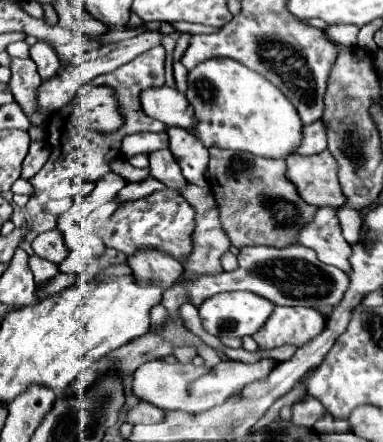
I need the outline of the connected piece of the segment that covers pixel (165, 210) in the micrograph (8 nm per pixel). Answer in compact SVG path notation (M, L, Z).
M166 188L162 192L152 192L146 198L118 204L118 210L108 218L102 230L102 242L108 248L124 252L126 256L132 256L142 248L152 248L184 264L194 248L192 232L194 232L194 208L176 190Z

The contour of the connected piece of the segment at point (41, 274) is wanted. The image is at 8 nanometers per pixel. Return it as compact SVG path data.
M30 256L28 258L28 266L30 266L32 274L34 274L34 282L36 284L42 284L42 282L46 282L46 280L50 280L50 278L54 278L58 274L58 266L48 262L48 260L44 260L44 258Z

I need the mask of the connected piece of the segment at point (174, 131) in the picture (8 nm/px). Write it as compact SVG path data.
M170 128L168 136L170 152L178 156L178 164L186 180L198 186L208 186L208 148L182 128Z

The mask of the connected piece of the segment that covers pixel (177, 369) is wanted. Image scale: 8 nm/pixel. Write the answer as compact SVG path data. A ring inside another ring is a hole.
M164 360L146 362L132 374L132 392L160 410L184 410L190 414L200 414L212 406L220 406L230 396L238 394L248 382L266 378L276 366L274 360L260 360L256 364L242 362L220 362L216 368L194 366L194 364L168 364Z

